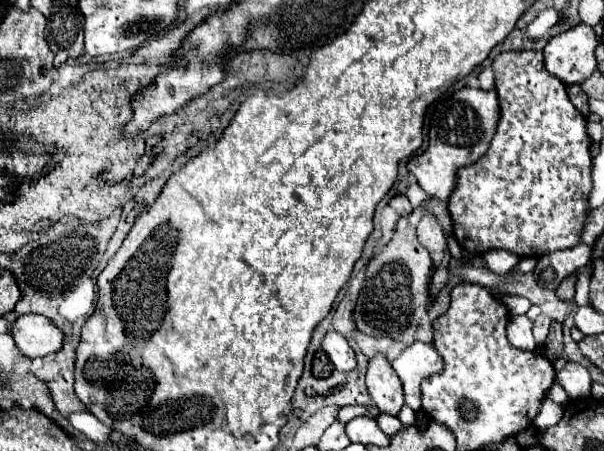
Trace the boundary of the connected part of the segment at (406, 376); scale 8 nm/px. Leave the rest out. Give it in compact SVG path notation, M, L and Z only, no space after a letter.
M413 343L409 345L397 359L391 361L395 371L401 371L401 375L397 375L403 383L403 391L405 391L405 405L409 405L413 411L419 411L421 407L421 381L441 373L443 361L441 355L437 353L437 349L431 343Z

